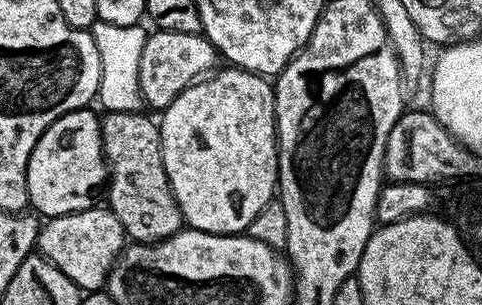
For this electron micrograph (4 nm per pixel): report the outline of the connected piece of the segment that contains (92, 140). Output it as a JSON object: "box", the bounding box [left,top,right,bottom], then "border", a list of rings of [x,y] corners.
{"box":[27,109,108,216],"border":[[[91,109],[70,111],[41,133],[27,166],[27,197],[40,216],[68,215],[96,206],[108,179],[100,116]]]}

